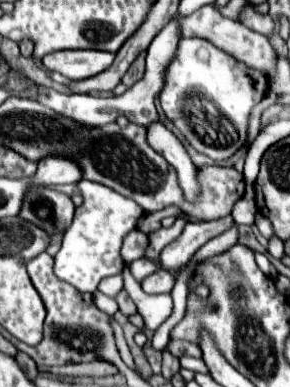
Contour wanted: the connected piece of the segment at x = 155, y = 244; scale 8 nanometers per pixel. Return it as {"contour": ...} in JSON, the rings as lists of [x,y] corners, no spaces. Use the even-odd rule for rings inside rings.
{"contour":[[[177,217],[171,227],[167,227],[167,229],[161,227],[161,229],[157,229],[157,231],[149,233],[149,235],[147,235],[147,237],[149,237],[149,245],[147,245],[147,249],[145,249],[145,257],[151,259],[151,261],[159,259],[163,247],[169,245],[177,235],[181,235],[181,231],[183,231],[185,227],[185,221],[187,221],[185,217]]]}

